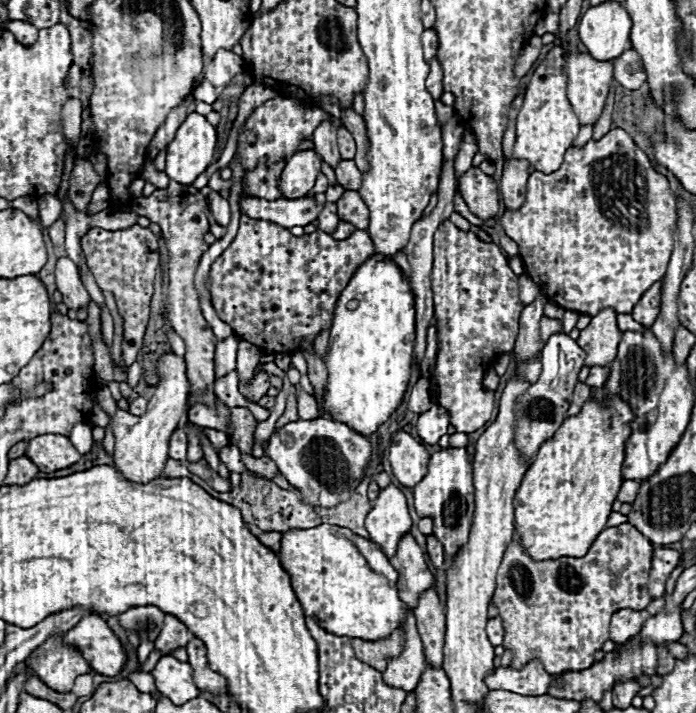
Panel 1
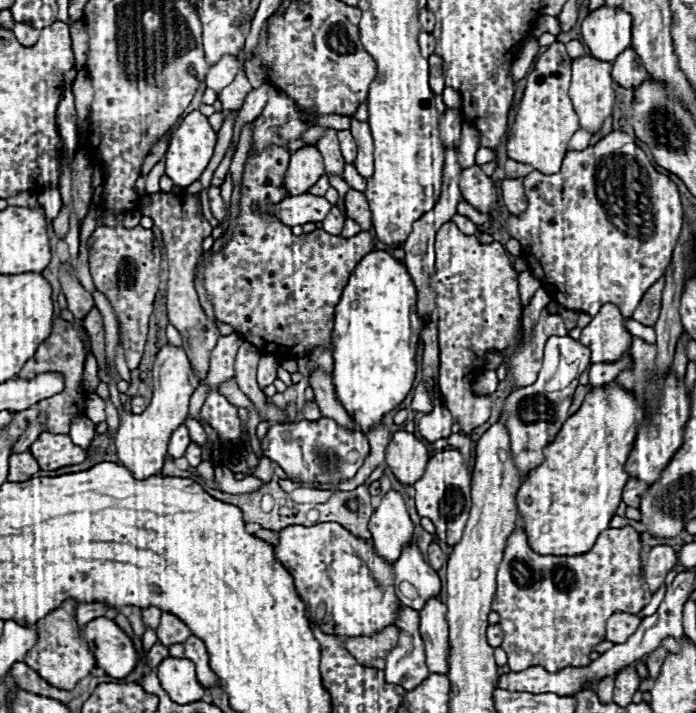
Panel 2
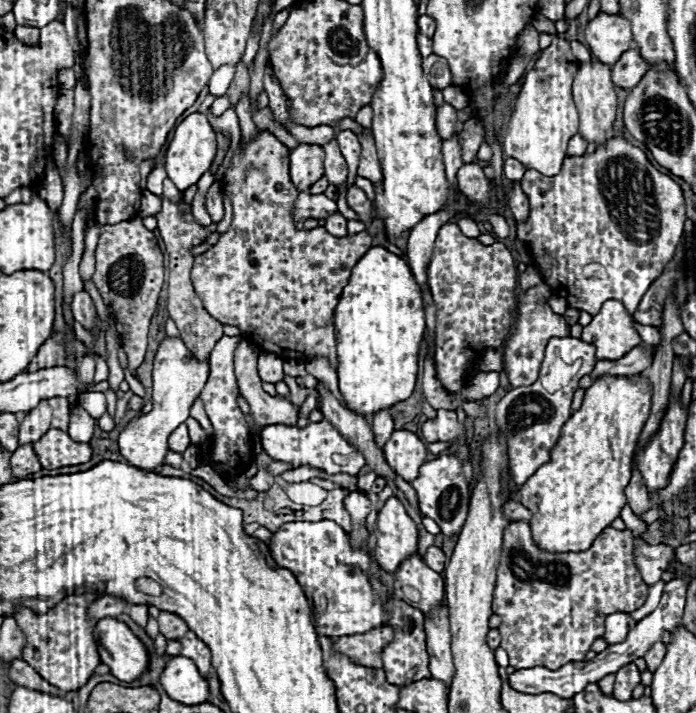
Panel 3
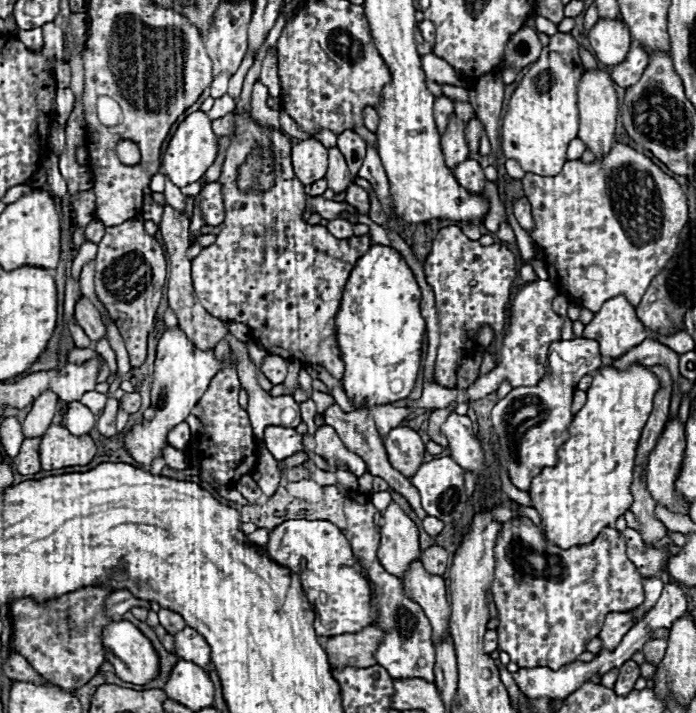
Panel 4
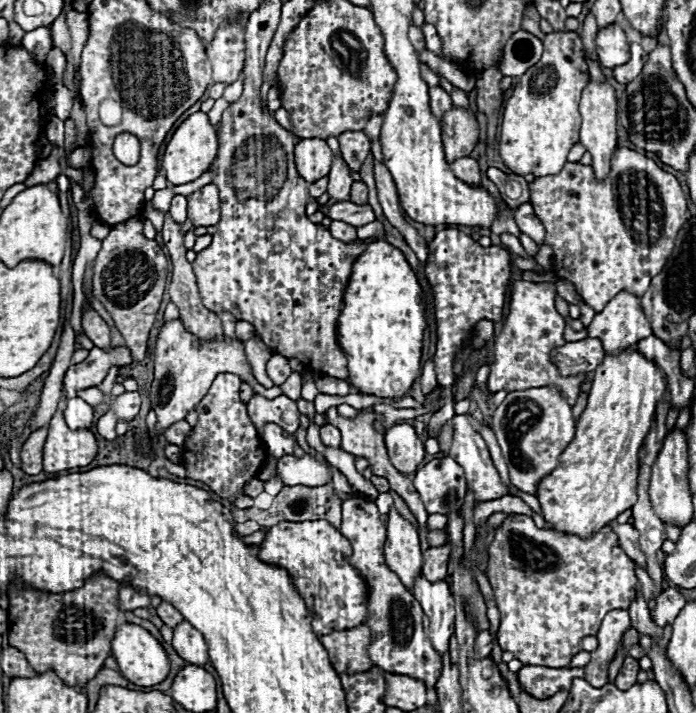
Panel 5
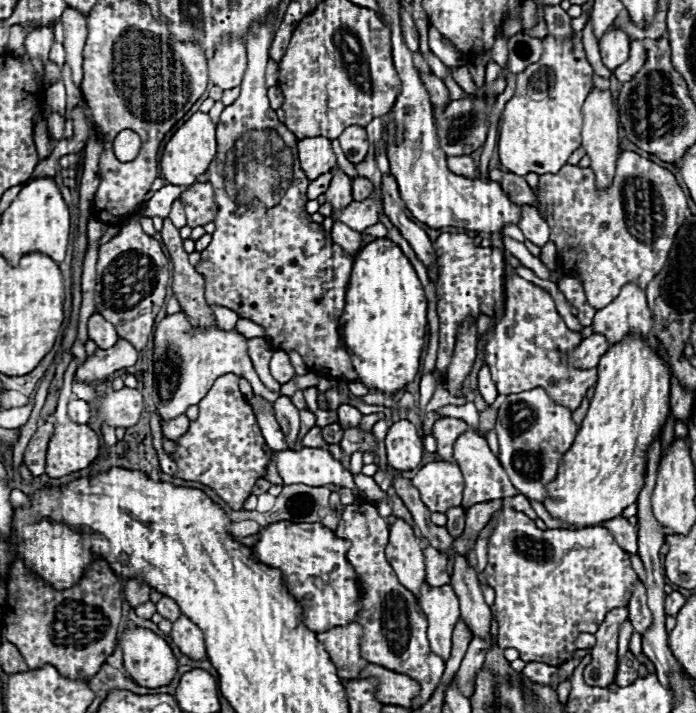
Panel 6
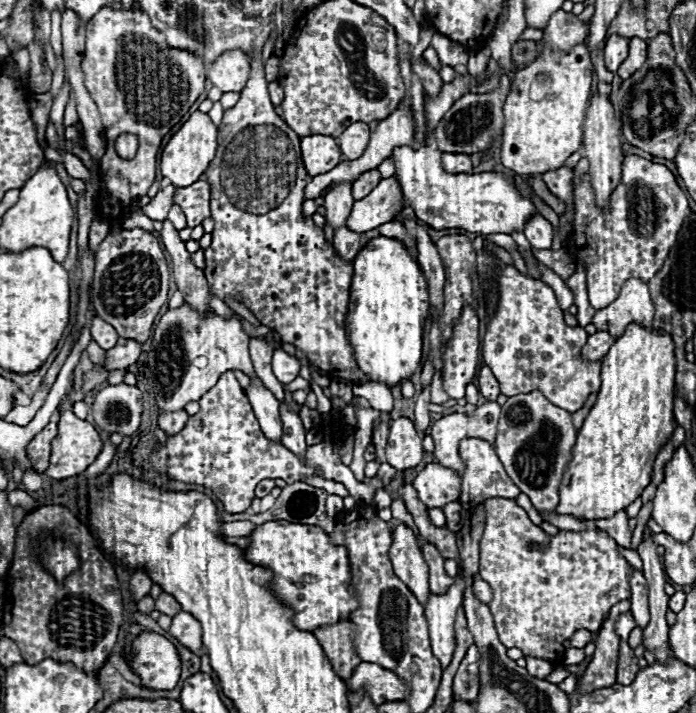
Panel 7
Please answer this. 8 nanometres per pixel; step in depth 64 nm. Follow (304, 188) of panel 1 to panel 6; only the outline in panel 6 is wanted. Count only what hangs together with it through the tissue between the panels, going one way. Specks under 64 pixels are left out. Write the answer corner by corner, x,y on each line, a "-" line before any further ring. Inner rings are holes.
324,136
300,140
298,152
300,152
300,168
304,170
308,180
316,180
318,176
330,172
336,166
336,156
332,152
330,140

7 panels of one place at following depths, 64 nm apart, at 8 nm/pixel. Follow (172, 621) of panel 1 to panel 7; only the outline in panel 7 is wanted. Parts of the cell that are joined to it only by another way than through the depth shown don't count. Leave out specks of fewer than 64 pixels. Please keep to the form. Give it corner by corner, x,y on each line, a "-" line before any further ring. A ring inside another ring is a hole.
162,592
158,598
156,598
156,610
160,610
162,614
166,616
176,616
180,612
180,604
166,592

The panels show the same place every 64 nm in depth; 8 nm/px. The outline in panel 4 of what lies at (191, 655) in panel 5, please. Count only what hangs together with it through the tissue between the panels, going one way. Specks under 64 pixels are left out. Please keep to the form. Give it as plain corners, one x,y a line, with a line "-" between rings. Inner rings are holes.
188,626
176,634
176,654
184,660
198,664
204,670
210,664
210,646
198,632

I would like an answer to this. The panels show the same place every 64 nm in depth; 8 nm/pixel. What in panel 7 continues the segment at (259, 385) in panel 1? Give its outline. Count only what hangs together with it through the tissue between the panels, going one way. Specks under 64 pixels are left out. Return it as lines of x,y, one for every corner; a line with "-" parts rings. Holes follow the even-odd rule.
278,348
278,350
274,350
272,372
282,384
290,384
300,372
300,362
294,356
290,356
290,354
286,354
284,350

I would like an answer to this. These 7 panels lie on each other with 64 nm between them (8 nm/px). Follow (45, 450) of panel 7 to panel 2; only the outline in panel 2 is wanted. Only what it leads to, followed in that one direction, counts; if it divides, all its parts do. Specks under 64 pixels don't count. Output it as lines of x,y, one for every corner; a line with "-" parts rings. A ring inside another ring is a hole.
22,452
22,454
12,454
10,456
10,472
8,472
8,482
26,482
32,478
32,474
36,474
38,462
30,456
30,452

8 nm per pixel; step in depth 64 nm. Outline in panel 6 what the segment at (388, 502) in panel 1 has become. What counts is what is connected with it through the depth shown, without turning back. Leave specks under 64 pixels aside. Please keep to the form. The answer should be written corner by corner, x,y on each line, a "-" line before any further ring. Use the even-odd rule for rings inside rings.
396,518
390,526
386,558
390,560
390,566
394,568
402,586
406,586
412,594
418,594
426,578
424,556
420,548
420,538
402,518

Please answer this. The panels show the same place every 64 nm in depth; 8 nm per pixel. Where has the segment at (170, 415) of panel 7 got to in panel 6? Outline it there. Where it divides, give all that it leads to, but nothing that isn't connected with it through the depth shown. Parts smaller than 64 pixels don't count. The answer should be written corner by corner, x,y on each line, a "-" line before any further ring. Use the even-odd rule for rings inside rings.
178,416
174,420
168,420
168,422
162,422
162,434
166,440
172,440
176,442
180,436
184,436
188,432
188,418
186,416

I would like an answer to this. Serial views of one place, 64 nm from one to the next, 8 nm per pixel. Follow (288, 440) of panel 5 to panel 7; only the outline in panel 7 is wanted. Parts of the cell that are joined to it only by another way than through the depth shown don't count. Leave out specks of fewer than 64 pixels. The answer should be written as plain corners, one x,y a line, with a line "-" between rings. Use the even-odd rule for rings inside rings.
258,378
252,380
246,394
250,398
254,412
256,412
256,418
260,422
264,436
272,442
280,442
282,422
280,422
280,416
278,416
278,400
272,396
270,390
264,388
264,384

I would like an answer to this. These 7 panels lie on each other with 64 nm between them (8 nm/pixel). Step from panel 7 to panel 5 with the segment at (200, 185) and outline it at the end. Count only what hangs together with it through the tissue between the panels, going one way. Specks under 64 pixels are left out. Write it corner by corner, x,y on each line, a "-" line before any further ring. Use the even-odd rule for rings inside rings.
206,184
188,196
188,218
196,226
216,226
220,222
220,198
216,184

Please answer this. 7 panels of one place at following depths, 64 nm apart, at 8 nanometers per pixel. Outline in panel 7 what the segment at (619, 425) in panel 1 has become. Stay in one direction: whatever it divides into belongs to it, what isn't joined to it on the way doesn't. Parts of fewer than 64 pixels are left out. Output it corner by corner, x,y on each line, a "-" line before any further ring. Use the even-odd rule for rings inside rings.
630,324
626,328
626,332
612,344
612,348
608,350
608,354
602,358
602,384
600,384
600,392
598,392
598,398
596,398
590,414
584,420
584,426
578,430
578,438
576,438
576,444
572,448
572,460
568,462
568,466
564,470
564,476
562,476
562,484
558,488
560,502
554,508
554,512
568,514
568,516
574,516
578,520
600,520
600,518
610,518
616,512
624,510
628,504
632,504
642,494
642,490
646,488
646,484
650,482
654,458
656,458
658,450
666,444
666,438
676,428
674,414
672,414
672,402
674,402
674,344
672,344
670,336
666,336
662,332
656,332
656,330
646,330
646,328
638,326
638,324

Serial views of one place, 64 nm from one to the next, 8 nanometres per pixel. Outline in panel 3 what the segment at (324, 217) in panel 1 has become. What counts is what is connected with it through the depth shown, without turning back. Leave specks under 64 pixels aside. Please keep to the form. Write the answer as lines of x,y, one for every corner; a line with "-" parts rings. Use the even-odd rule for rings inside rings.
334,212
326,218
326,224
324,228
332,234
332,236
346,236
346,218
340,214
340,212

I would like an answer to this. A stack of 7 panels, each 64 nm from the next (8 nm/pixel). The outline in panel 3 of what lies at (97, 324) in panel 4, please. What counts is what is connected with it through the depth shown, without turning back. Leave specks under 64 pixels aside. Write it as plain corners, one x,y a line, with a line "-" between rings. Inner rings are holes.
74,292
72,294
72,302
70,302
70,308
72,308
72,316
86,328
92,332
92,326
94,326
94,318
96,318
96,308
94,308
94,302
90,298
88,292

